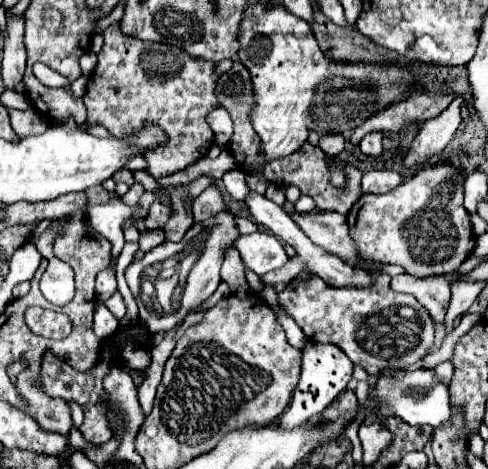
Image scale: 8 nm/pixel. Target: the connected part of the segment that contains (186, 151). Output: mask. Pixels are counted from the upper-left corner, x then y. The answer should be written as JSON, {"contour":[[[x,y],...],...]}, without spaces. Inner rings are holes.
{"contour":[[[109,26],[103,32],[103,40],[99,64],[89,76],[87,94],[83,96],[87,122],[105,126],[115,138],[123,138],[145,124],[161,126],[169,136],[167,148],[157,148],[145,156],[153,178],[171,176],[201,160],[213,144],[207,114],[221,106],[215,96],[219,80],[215,64],[187,56],[187,52],[175,46],[123,36],[119,26]]]}

